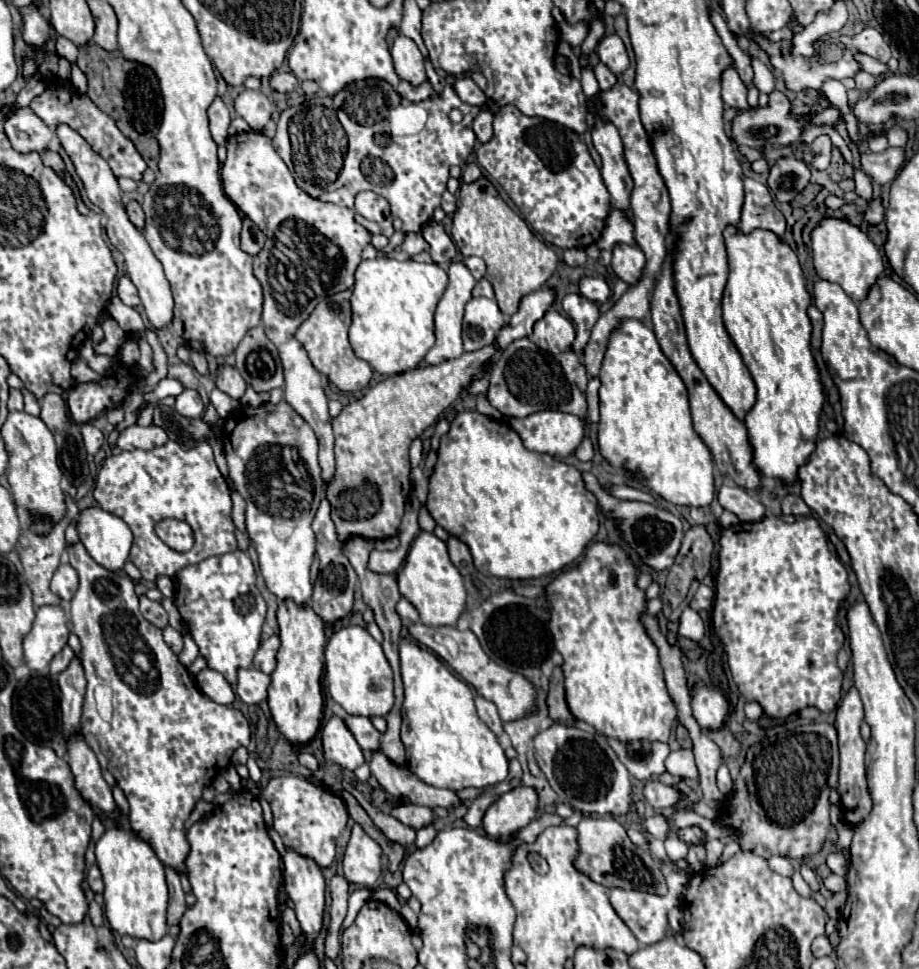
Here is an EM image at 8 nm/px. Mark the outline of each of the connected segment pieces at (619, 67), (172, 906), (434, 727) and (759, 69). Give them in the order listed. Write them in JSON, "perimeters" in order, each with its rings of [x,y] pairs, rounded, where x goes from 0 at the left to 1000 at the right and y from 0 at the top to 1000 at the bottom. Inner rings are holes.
{"perimeters":[[[[661,36],[650,46],[650,57],[669,77],[676,77],[684,69],[684,59],[678,42],[671,36]]],[[[182,897],[182,913],[184,913],[184,936],[182,936],[182,955],[195,955],[203,934],[201,934],[201,922],[197,917],[195,903],[188,897]]],[[[436,659],[434,678],[441,707],[441,748],[436,752],[436,765],[443,775],[445,796],[465,810],[491,816],[506,812],[526,814],[547,806],[552,802],[550,777],[539,756],[521,744],[510,707],[452,662]]],[[[819,61],[819,71],[822,71],[822,79],[819,79],[819,88],[824,90],[826,96],[841,96],[843,94],[843,82],[841,82],[841,75],[839,71],[826,63],[826,61]]]]}

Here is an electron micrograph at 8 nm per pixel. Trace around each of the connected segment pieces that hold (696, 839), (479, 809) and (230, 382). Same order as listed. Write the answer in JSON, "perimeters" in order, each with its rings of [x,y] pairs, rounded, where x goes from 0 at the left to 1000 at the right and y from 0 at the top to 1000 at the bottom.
{"perimeters":[[[[756,851],[756,853],[748,853],[748,856],[739,856],[737,864],[741,868],[745,868],[748,872],[767,872],[767,860]]],[[[523,820],[523,822],[519,822],[513,831],[510,831],[510,835],[508,835],[508,839],[506,839],[506,849],[510,851],[510,853],[521,853],[521,849],[523,849],[523,845],[526,845],[526,841],[528,841],[528,837],[530,837],[530,833],[539,827],[541,822],[539,820]]],[[[238,377],[236,379],[236,389],[234,389],[236,399],[247,406],[254,412],[260,412],[267,406],[267,393],[262,389],[262,385],[258,383],[258,379],[251,377]]]]}

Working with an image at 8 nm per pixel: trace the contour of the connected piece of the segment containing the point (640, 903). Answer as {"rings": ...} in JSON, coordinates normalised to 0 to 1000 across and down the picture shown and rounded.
{"rings":[[[734,899],[726,901],[726,911],[728,911],[728,922],[726,926],[717,926],[717,924],[708,924],[708,922],[700,922],[700,920],[680,920],[680,917],[665,917],[665,934],[671,940],[671,944],[680,950],[680,955],[689,961],[689,965],[695,969],[697,975],[708,975],[719,971],[726,961],[728,961],[728,953],[726,953],[726,942],[739,932],[741,922],[748,913],[748,905],[739,903]]]}

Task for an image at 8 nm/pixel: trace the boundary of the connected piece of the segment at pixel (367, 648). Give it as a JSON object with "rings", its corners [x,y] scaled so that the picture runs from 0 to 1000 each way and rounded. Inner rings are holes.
{"rings":[[[393,645],[371,647],[360,655],[354,668],[354,703],[358,717],[378,734],[395,740],[421,738],[428,723],[428,692],[415,666]]]}

